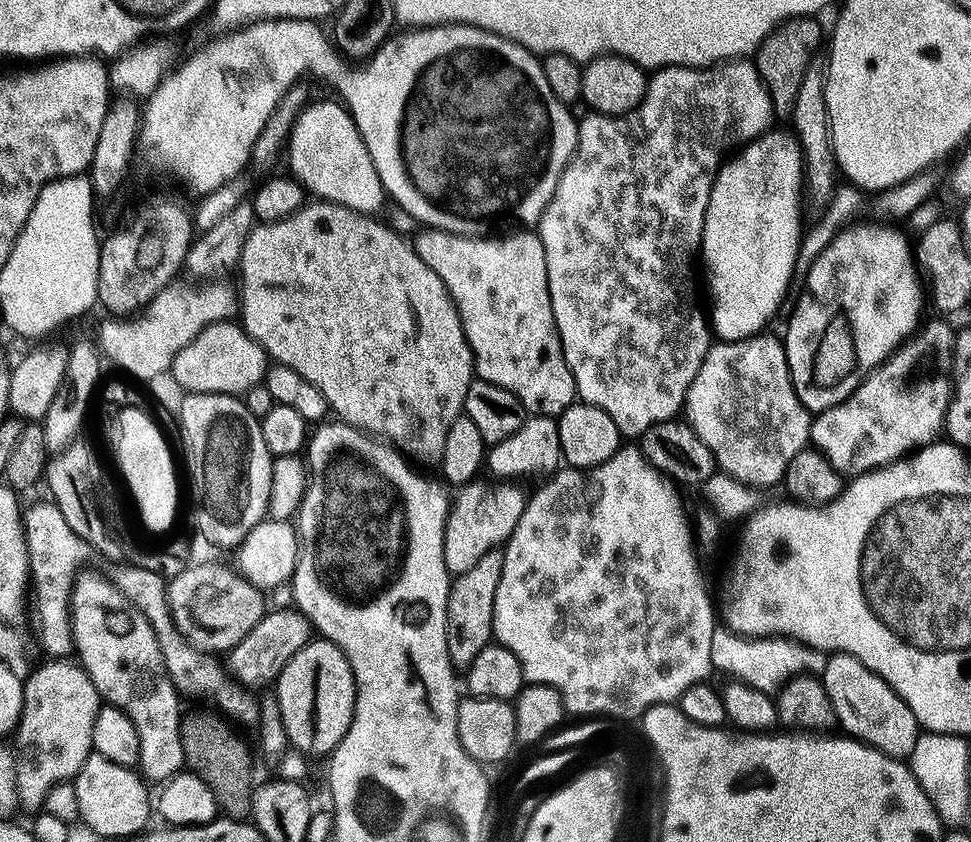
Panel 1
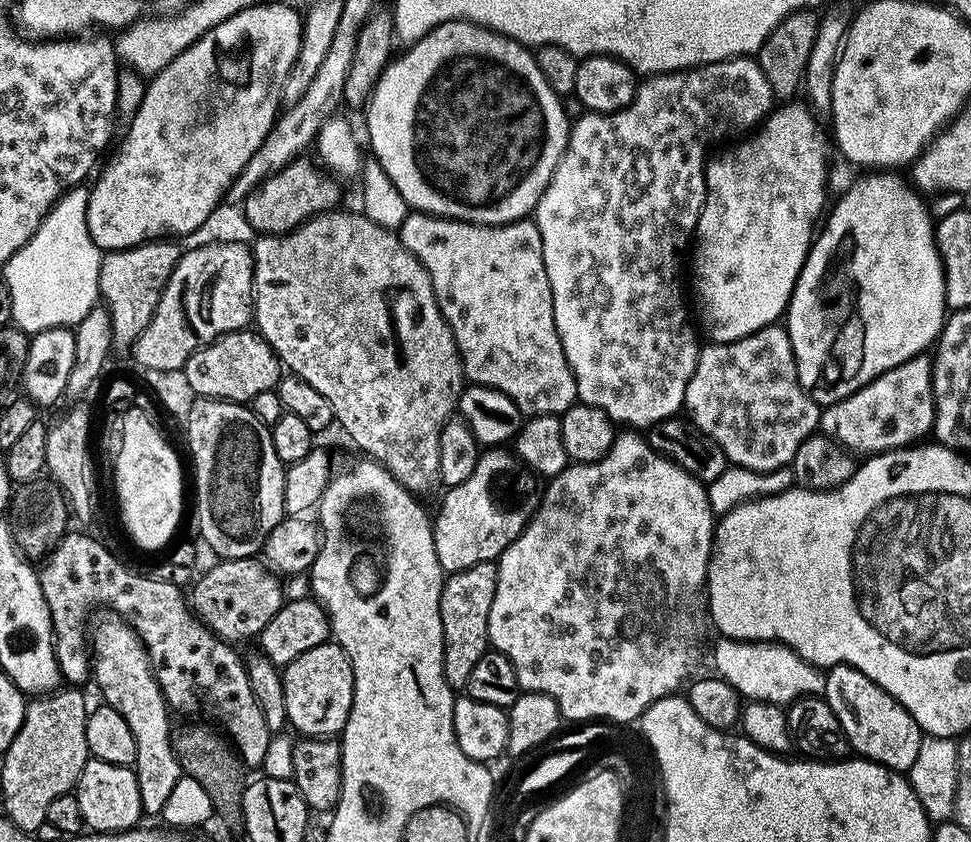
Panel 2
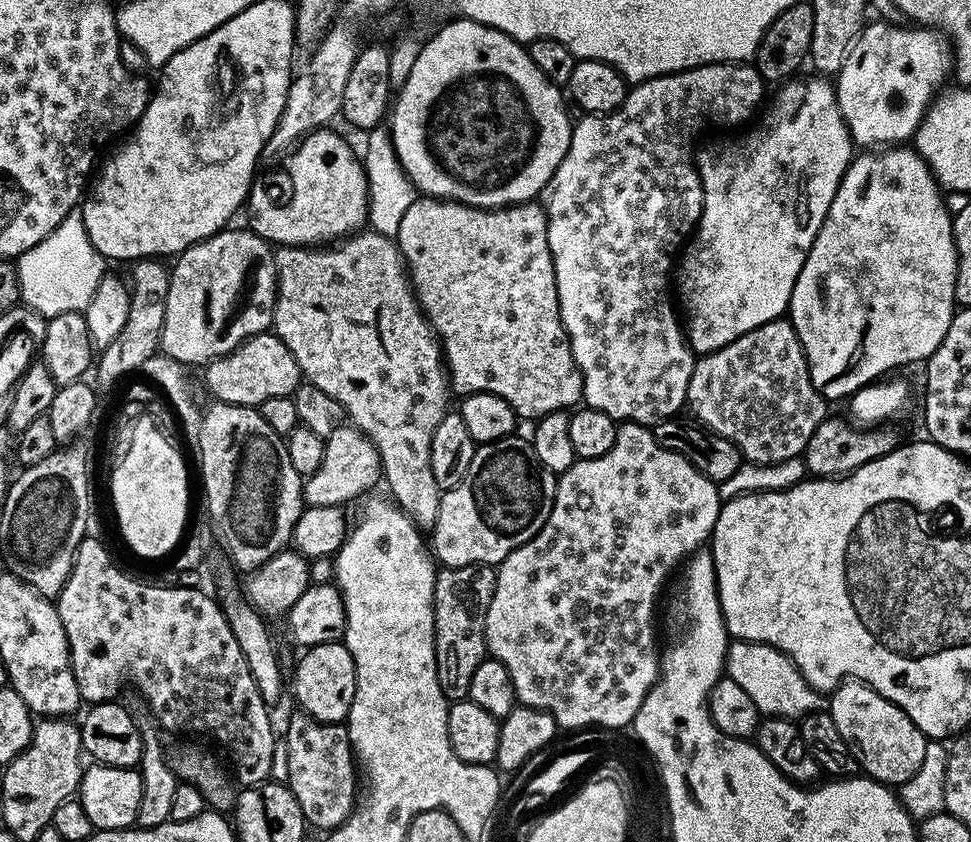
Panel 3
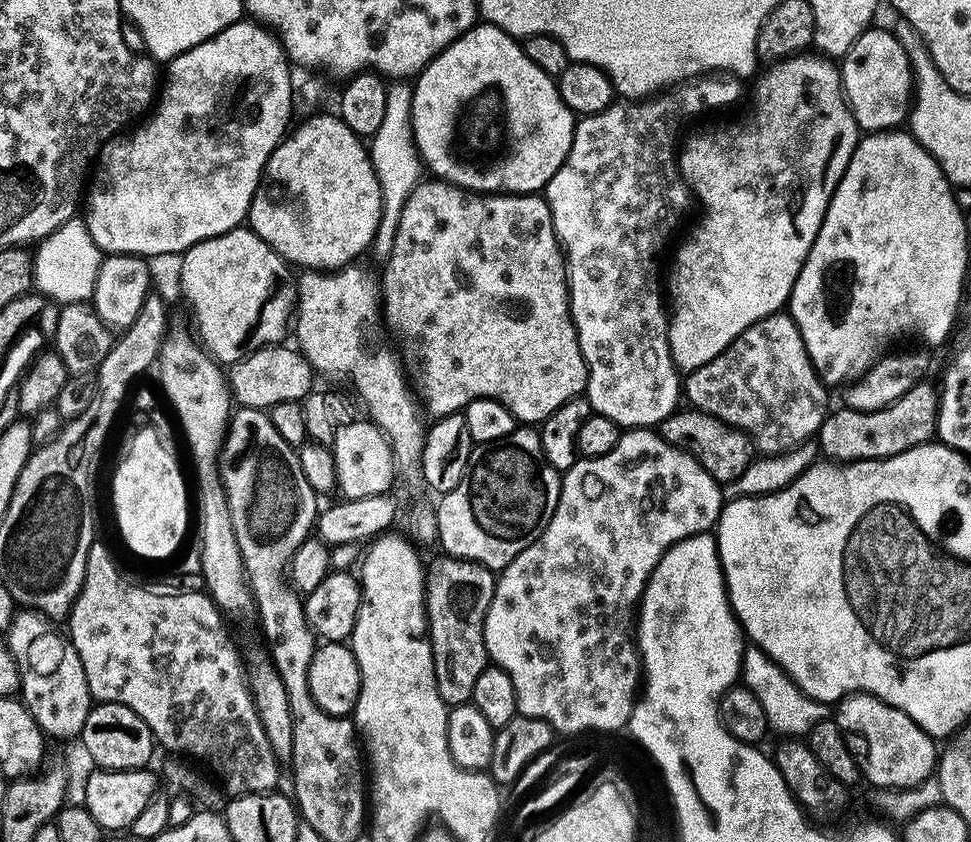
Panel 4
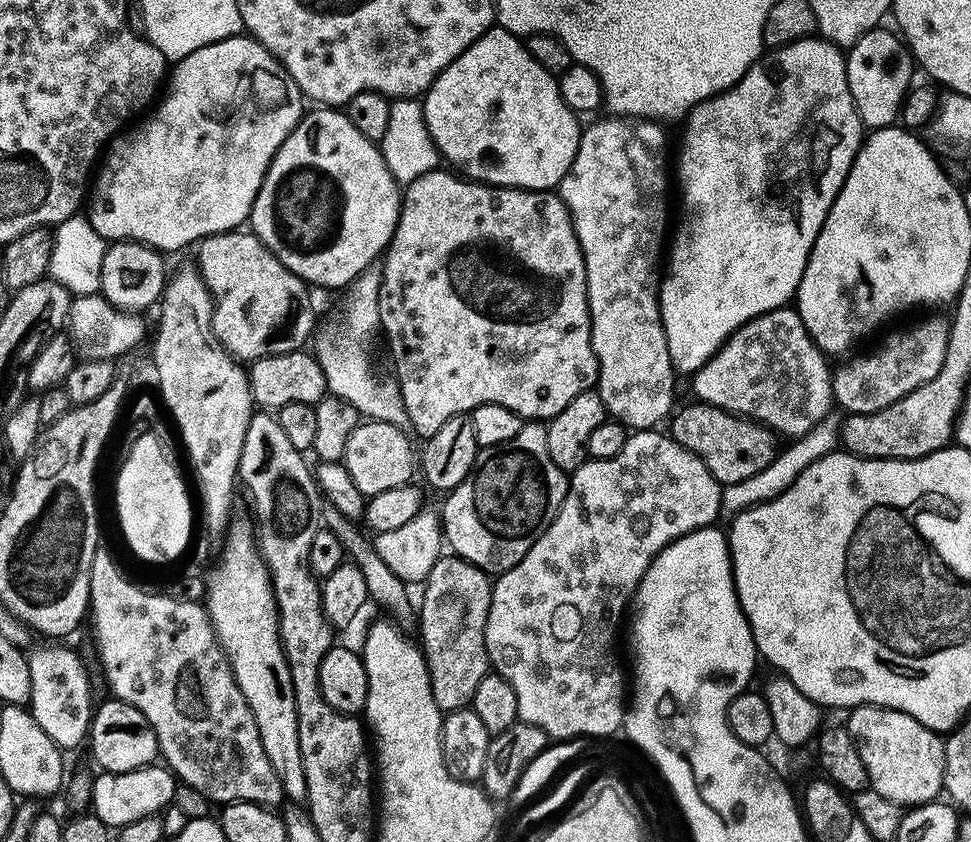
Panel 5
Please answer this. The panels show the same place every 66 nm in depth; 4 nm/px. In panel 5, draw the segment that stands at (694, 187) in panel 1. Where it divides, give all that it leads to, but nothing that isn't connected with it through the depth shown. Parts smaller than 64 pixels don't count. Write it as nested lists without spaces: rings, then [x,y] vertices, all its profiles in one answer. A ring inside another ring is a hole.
[[[609,115],[608,120],[596,120],[592,125],[585,127],[580,134],[580,141],[578,142],[578,154],[574,158],[574,162],[570,166],[570,170],[562,178],[562,182],[558,186],[558,194],[562,198],[562,202],[568,207],[568,213],[572,219],[572,225],[576,231],[576,237],[580,243],[580,249],[584,255],[584,265],[586,266],[586,294],[588,295],[588,313],[592,319],[592,345],[594,346],[594,354],[596,355],[596,361],[598,362],[598,370],[600,373],[596,375],[596,387],[595,391],[600,393],[602,402],[604,403],[605,413],[611,419],[619,420],[625,428],[629,430],[652,430],[657,427],[656,424],[659,420],[667,421],[669,419],[670,413],[673,411],[674,403],[672,404],[672,399],[675,398],[676,392],[676,379],[678,379],[678,373],[675,368],[673,368],[670,362],[670,350],[666,346],[666,334],[664,333],[664,327],[662,326],[662,318],[660,317],[660,281],[662,279],[662,256],[660,260],[660,251],[665,251],[666,248],[666,236],[664,240],[664,231],[668,228],[668,180],[670,184],[670,156],[667,156],[668,152],[668,136],[664,133],[665,125],[663,123],[657,122],[655,120],[649,120],[647,118],[625,118],[623,116]]]

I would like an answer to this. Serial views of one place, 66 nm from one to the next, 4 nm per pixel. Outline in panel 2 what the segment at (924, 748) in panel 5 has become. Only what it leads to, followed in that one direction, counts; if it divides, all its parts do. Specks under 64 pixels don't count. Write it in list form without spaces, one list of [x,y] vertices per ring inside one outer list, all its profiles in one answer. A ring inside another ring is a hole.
[[[839,664],[827,669],[824,677],[825,688],[822,699],[828,703],[830,710],[838,718],[849,749],[857,757],[873,760],[901,774],[907,774],[920,753],[922,733],[918,722],[902,705],[895,700],[882,686],[870,682],[866,674],[854,670],[848,664]]]

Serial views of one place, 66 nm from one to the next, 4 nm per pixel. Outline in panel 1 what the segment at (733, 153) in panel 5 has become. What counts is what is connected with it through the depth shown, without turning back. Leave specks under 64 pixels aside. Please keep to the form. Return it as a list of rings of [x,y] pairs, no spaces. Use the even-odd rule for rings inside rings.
[[[776,131],[762,133],[756,140],[743,145],[731,158],[725,159],[716,171],[710,190],[700,256],[708,271],[708,292],[712,295],[710,328],[715,335],[716,332],[720,335],[717,337],[721,341],[745,340],[748,336],[763,333],[768,319],[779,310],[788,292],[788,284],[793,283],[792,271],[802,235],[800,198],[802,202],[805,195],[804,151],[791,131]]]

